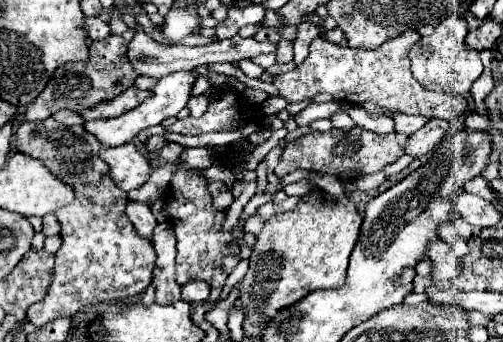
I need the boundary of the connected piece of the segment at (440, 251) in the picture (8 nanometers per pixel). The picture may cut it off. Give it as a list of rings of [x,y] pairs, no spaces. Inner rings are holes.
[[[436,240],[436,244],[432,244],[432,248],[428,250],[428,254],[432,254],[434,266],[432,266],[432,280],[452,280],[456,276],[460,276],[460,268],[462,264],[454,260],[452,252],[450,252],[450,244],[444,240]]]

